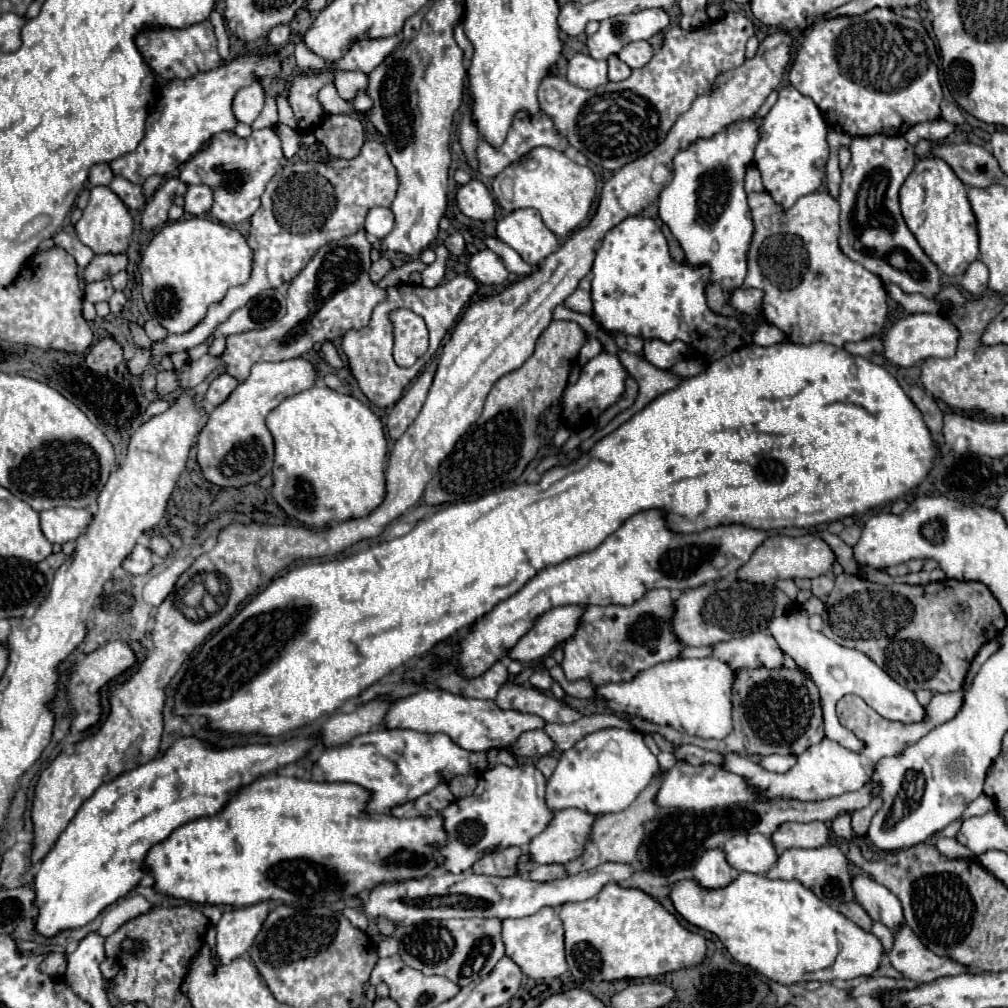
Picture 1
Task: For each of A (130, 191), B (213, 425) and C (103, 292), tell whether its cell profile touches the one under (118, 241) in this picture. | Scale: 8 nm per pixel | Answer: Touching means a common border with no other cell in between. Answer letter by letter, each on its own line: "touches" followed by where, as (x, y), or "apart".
A: touches (119, 198)
B: apart
C: apart

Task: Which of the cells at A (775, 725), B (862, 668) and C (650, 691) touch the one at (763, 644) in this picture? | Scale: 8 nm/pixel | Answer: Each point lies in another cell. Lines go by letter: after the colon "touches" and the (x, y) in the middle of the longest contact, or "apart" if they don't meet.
A: touches (759, 667)
B: touches (776, 641)
C: touches (723, 661)

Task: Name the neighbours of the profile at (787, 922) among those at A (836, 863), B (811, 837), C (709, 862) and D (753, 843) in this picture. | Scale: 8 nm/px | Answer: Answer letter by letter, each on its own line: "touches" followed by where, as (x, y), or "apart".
A: touches (805, 887)
B: apart
C: touches (714, 888)
D: touches (752, 873)

